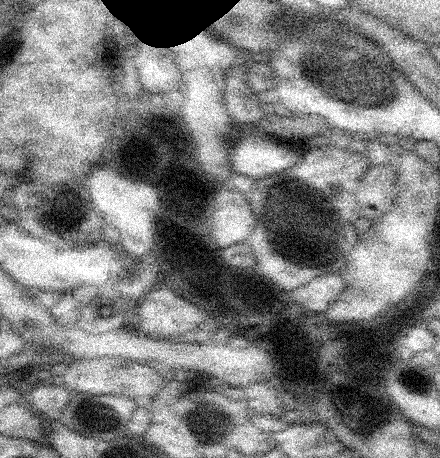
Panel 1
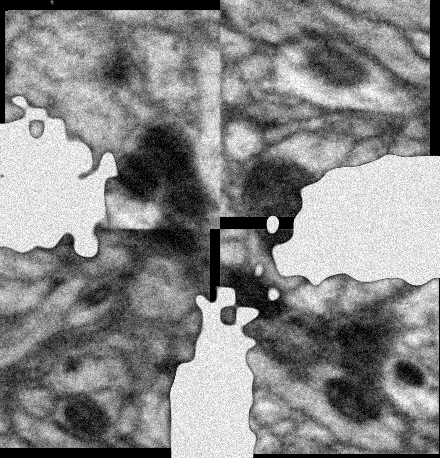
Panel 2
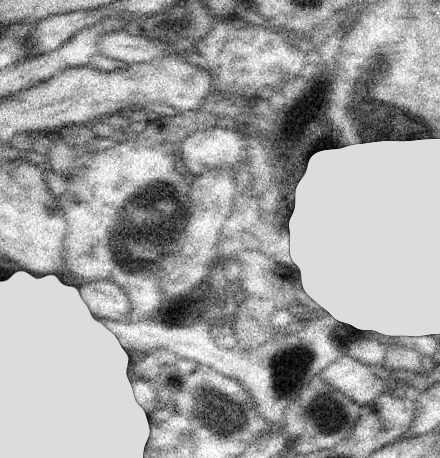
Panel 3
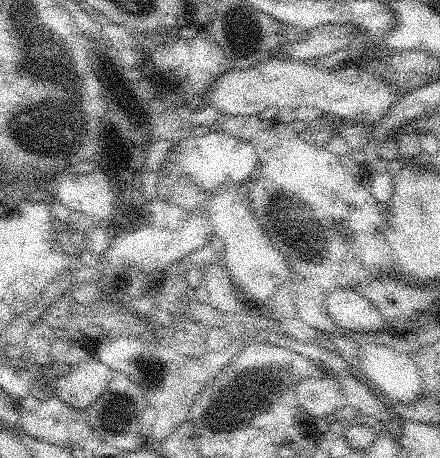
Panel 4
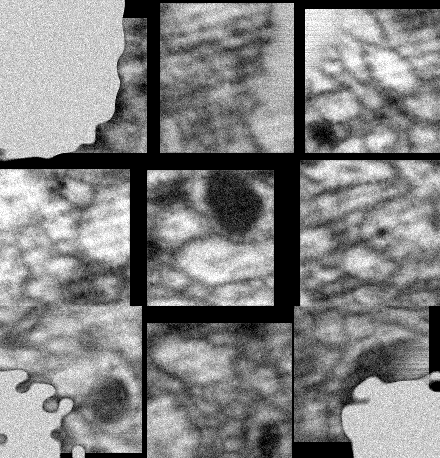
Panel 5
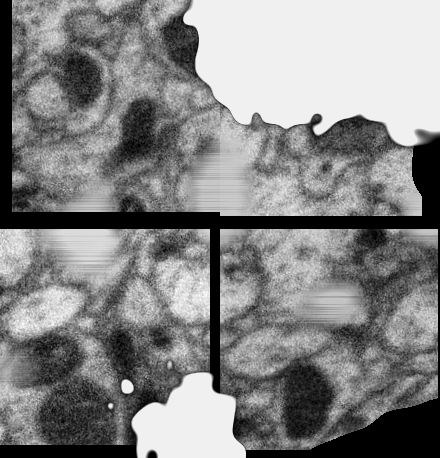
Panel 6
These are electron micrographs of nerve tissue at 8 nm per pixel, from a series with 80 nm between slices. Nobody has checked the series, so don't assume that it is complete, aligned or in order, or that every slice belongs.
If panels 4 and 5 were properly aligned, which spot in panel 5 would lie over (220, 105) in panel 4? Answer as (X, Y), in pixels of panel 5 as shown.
(202, 269)

